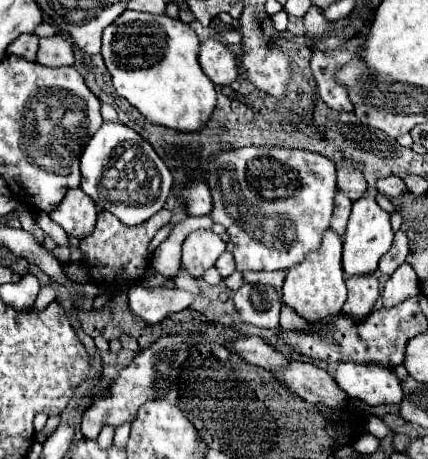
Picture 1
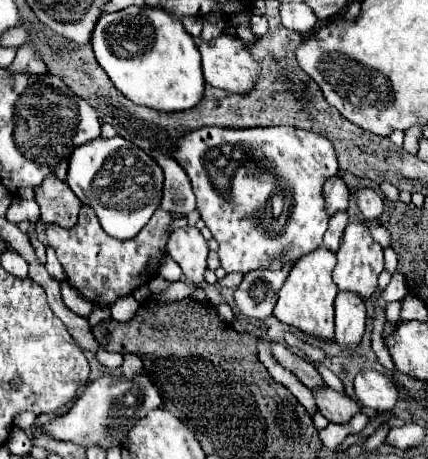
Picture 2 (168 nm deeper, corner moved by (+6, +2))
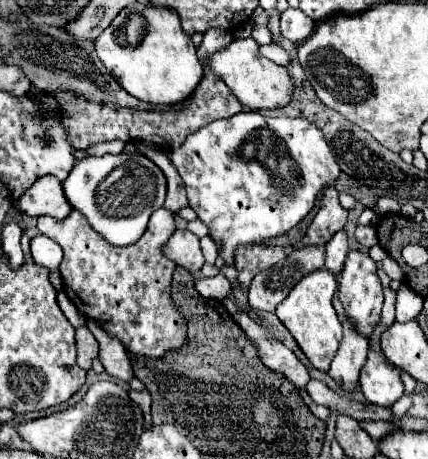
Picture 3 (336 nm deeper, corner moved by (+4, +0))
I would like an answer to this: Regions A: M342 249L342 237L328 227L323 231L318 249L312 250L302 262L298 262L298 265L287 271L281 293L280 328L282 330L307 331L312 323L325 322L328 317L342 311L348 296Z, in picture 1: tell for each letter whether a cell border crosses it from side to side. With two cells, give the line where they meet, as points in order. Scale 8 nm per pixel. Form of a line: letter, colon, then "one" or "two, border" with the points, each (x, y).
A: two, border (281, 299), (287, 306), (294, 309), (311, 323)

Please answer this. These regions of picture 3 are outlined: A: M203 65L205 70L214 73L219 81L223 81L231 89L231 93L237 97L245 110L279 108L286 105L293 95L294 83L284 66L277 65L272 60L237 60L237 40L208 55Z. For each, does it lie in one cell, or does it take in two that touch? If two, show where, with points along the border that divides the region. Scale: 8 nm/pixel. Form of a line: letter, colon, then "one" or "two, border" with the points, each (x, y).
A: one

